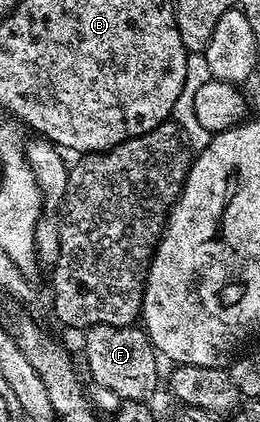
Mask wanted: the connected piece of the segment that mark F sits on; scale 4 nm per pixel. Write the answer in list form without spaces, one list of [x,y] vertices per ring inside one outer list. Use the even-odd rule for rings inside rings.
[[[95,325],[92,329],[86,330],[83,341],[83,353],[87,356],[87,369],[91,372],[91,381],[101,387],[108,388],[113,394],[119,397],[120,401],[145,401],[150,402],[151,397],[161,387],[159,381],[159,361],[155,346],[147,338],[147,330],[135,325]]]

